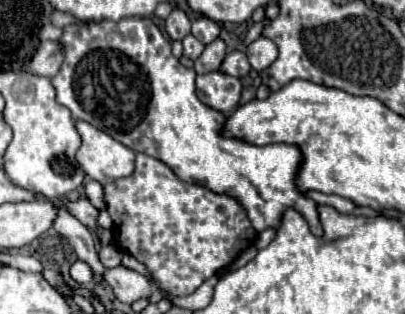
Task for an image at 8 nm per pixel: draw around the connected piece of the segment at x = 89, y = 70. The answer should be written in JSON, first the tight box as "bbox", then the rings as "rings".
{"bbox":[52,18,322,236],"rings":[[[124,18],[118,22],[104,20],[90,26],[66,26],[58,42],[64,46],[66,58],[60,72],[52,78],[52,84],[56,88],[56,100],[62,106],[70,108],[74,120],[92,124],[94,128],[110,134],[134,152],[144,152],[152,158],[162,160],[174,170],[180,180],[188,184],[200,184],[208,186],[214,192],[232,194],[246,208],[248,218],[258,232],[270,226],[276,228],[282,220],[284,210],[294,206],[306,218],[310,230],[316,236],[322,234],[316,202],[304,198],[294,188],[294,176],[302,160],[300,150],[290,144],[252,146],[236,138],[222,138],[220,128],[226,120],[224,114],[200,102],[194,88],[196,72],[182,66],[172,56],[170,42],[162,36],[158,26],[150,18]]]}

